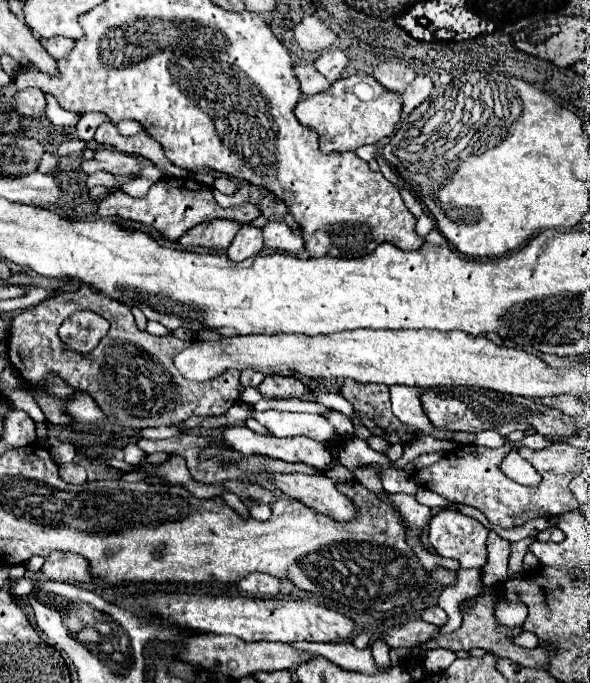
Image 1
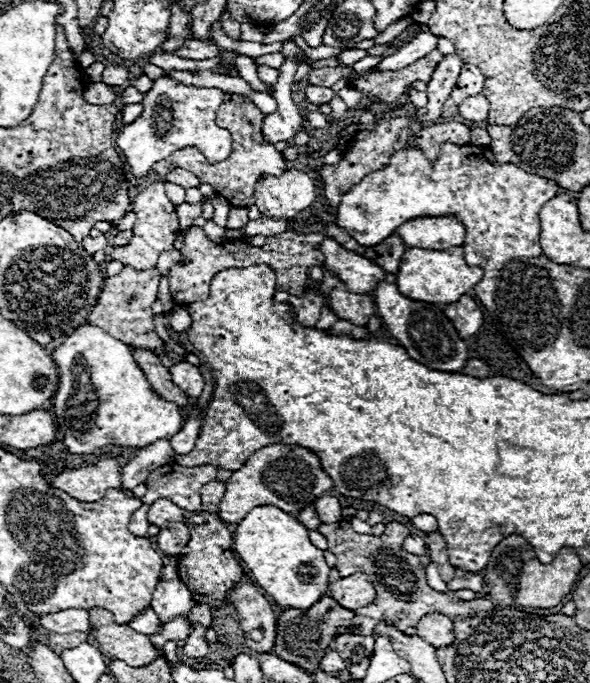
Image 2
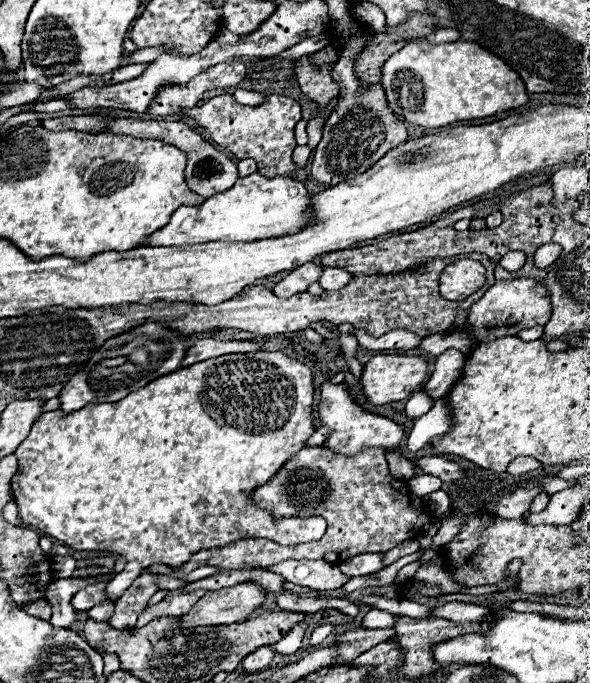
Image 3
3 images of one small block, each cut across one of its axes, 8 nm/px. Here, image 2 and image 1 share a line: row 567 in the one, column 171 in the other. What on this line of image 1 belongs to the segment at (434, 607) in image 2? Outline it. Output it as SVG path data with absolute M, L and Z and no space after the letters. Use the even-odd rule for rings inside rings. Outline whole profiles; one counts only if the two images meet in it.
M88 286L76 292L58 294L46 298L38 306L32 306L12 318L10 326L10 364L28 382L40 382L48 372L62 376L72 388L88 392L100 408L110 416L100 428L114 432L114 428L148 428L148 426L170 426L182 422L190 416L220 416L238 400L238 376L228 370L208 384L198 384L182 378L174 368L174 354L188 348L190 340L180 340L176 336L152 336L138 330L130 308L118 300L102 296ZM76 310L90 310L110 322L110 330L94 352L88 356L64 350L58 328Z

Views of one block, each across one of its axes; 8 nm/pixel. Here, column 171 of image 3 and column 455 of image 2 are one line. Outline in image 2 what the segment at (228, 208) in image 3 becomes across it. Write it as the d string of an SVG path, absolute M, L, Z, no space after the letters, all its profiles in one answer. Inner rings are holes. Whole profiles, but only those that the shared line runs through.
M414 218L404 222L396 234L412 248L452 248L462 246L464 226L454 218Z

